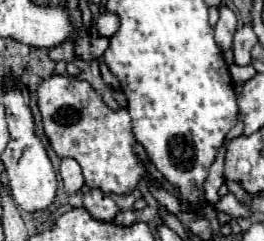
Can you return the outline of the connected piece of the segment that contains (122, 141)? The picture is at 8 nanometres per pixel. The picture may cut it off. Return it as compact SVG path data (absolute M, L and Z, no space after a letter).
M51 75L37 87L37 103L51 147L59 157L71 157L81 165L87 187L97 187L107 195L129 195L141 179L159 185L133 151L135 137L127 109L109 109L91 83L77 77Z

